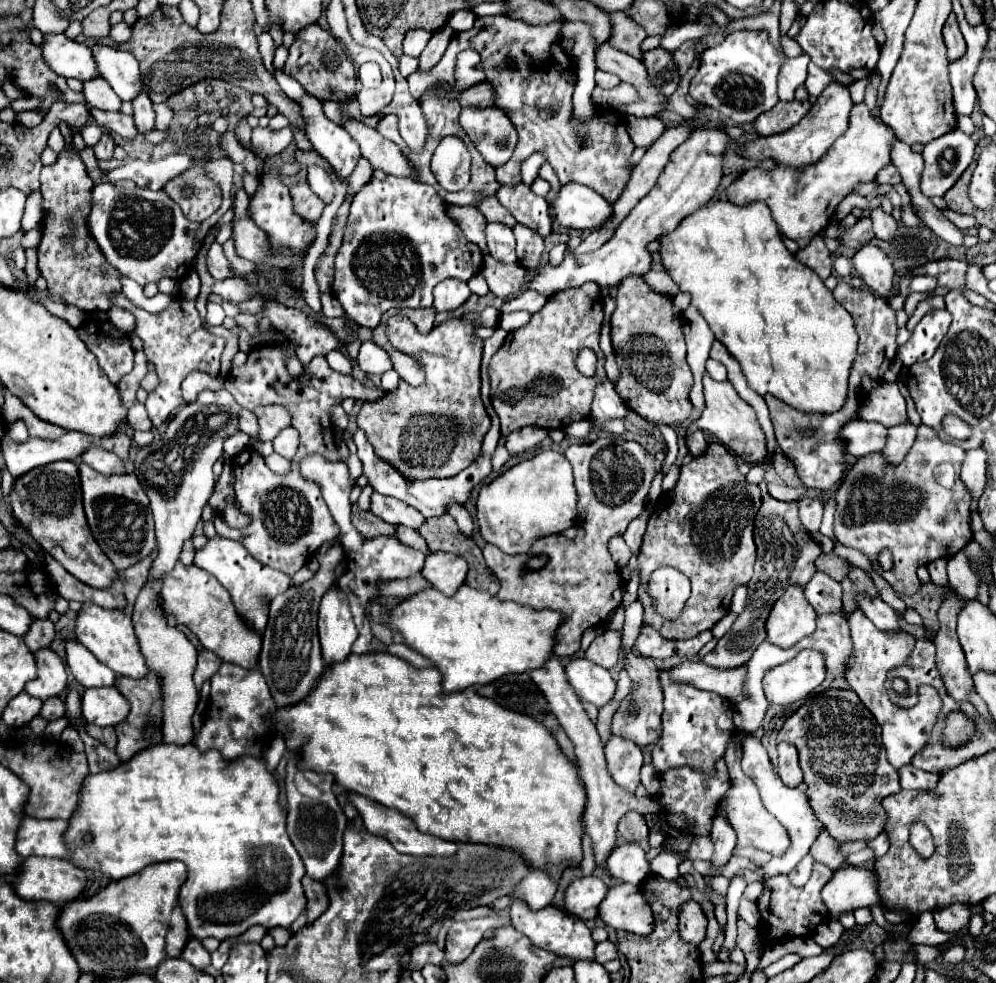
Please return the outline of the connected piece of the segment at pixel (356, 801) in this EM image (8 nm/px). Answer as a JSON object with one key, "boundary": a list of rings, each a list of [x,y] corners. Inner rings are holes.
{"boundary":[[[350,794],[350,800],[352,804],[358,808],[366,828],[376,834],[376,836],[382,836],[386,838],[398,852],[402,854],[412,854],[412,856],[454,856],[454,852],[458,852],[458,844],[454,842],[446,842],[442,838],[436,838],[436,836],[430,836],[430,834],[424,834],[416,828],[416,824],[404,816],[402,812],[394,810],[394,808],[386,808],[366,796],[360,796],[360,794]]]}

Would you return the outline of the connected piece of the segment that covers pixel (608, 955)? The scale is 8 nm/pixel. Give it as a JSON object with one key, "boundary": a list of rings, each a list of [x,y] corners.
{"boundary":[[[610,940],[600,942],[600,944],[596,946],[596,960],[598,960],[600,964],[604,964],[604,962],[608,962],[608,960],[614,960],[616,956],[618,956],[618,950],[616,950],[616,946],[614,946]]]}

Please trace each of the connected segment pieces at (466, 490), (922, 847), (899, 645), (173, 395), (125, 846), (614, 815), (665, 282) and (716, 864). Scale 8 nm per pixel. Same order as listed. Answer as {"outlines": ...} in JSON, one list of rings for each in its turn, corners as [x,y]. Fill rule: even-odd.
{"outlines":[[[[488,408],[488,414],[492,418],[492,426],[484,438],[484,446],[482,446],[482,454],[478,456],[478,460],[474,464],[470,464],[466,470],[462,470],[458,476],[454,478],[446,478],[446,480],[424,480],[424,482],[408,482],[396,468],[392,468],[390,464],[386,464],[384,460],[380,460],[376,454],[374,454],[374,448],[368,444],[366,440],[366,434],[362,432],[362,428],[358,428],[354,432],[354,442],[356,442],[356,448],[358,448],[358,456],[364,464],[364,476],[368,478],[370,486],[374,488],[374,492],[380,492],[384,496],[394,496],[410,506],[414,506],[416,510],[420,510],[424,514],[424,518],[438,518],[438,516],[444,516],[448,506],[450,504],[460,504],[460,506],[466,506],[468,500],[470,500],[470,494],[474,490],[474,486],[478,486],[490,472],[492,472],[492,466],[490,466],[490,458],[492,458],[492,452],[496,450],[496,444],[500,440],[500,420],[496,416],[496,412],[492,408]]],[[[914,822],[910,826],[910,844],[922,858],[930,858],[934,854],[934,844],[932,844],[932,834],[922,822]]],[[[854,610],[852,614],[848,614],[848,624],[850,624],[850,632],[852,632],[852,642],[854,642],[854,652],[850,658],[850,668],[846,672],[846,680],[852,686],[852,690],[860,696],[862,704],[874,714],[876,722],[882,728],[882,742],[886,748],[886,756],[890,760],[890,764],[898,770],[906,764],[910,764],[912,756],[916,752],[920,752],[926,746],[926,740],[930,736],[930,730],[936,722],[936,716],[940,712],[940,696],[934,688],[930,686],[920,686],[918,688],[918,706],[904,710],[894,706],[888,700],[888,692],[884,690],[884,680],[888,670],[904,664],[914,648],[914,636],[906,634],[906,632],[882,632],[878,630],[866,616],[862,616],[860,610]]],[[[116,294],[116,298],[112,296],[112,302],[116,306],[130,308],[134,312],[134,316],[136,316],[134,334],[142,338],[144,352],[146,352],[148,360],[154,362],[154,366],[156,366],[156,374],[158,374],[160,382],[152,392],[148,392],[144,406],[148,410],[148,418],[152,420],[154,428],[158,428],[182,404],[180,384],[190,372],[198,370],[198,372],[206,372],[210,376],[216,376],[220,372],[220,356],[222,356],[224,346],[226,346],[226,338],[212,336],[210,332],[206,332],[202,328],[200,316],[196,310],[196,300],[186,300],[186,298],[178,296],[160,314],[148,314],[140,308],[134,308],[124,294],[120,294],[120,296]]],[[[158,744],[152,748],[146,748],[142,752],[138,752],[130,762],[120,764],[114,770],[108,772],[100,772],[94,776],[88,776],[80,788],[80,804],[76,806],[74,816],[68,820],[70,828],[64,834],[66,846],[72,852],[72,862],[80,868],[88,868],[88,870],[102,870],[106,878],[112,880],[120,880],[132,874],[138,874],[140,870],[144,870],[150,864],[158,864],[158,862],[170,862],[170,860],[180,860],[186,864],[188,868],[188,880],[180,890],[180,906],[186,912],[188,918],[188,926],[190,926],[190,936],[204,940],[208,936],[218,938],[218,940],[226,940],[226,938],[234,938],[244,934],[250,926],[264,926],[264,928],[288,928],[306,908],[306,894],[302,888],[302,878],[306,874],[304,864],[300,860],[300,854],[296,852],[296,848],[292,846],[288,834],[286,834],[286,812],[280,806],[280,786],[278,780],[274,778],[272,772],[268,772],[266,768],[266,760],[264,758],[256,758],[256,756],[240,756],[238,760],[226,762],[226,758],[218,752],[218,750],[208,750],[208,752],[200,752],[194,744],[186,744],[186,746],[174,746],[174,744]]],[[[552,656],[542,668],[532,670],[530,678],[538,686],[538,690],[542,690],[550,710],[554,712],[554,716],[558,718],[558,722],[562,724],[564,732],[568,734],[568,738],[574,744],[574,754],[576,754],[578,764],[580,764],[580,776],[582,776],[582,782],[584,782],[586,794],[588,794],[586,812],[584,812],[586,834],[592,838],[592,850],[594,850],[596,866],[606,872],[606,856],[610,856],[610,852],[616,846],[616,826],[618,826],[618,820],[628,810],[646,810],[646,814],[648,812],[658,814],[660,812],[658,802],[654,798],[636,798],[634,794],[624,792],[624,788],[618,788],[618,784],[614,784],[614,780],[612,780],[612,776],[610,776],[610,772],[606,768],[604,746],[602,746],[602,740],[600,740],[600,736],[596,732],[596,726],[588,718],[588,714],[584,712],[576,692],[570,688],[570,682],[566,680],[566,672],[564,672],[564,666],[560,664],[558,656]]],[[[662,270],[662,272],[648,272],[648,274],[644,274],[644,280],[656,290],[656,292],[664,292],[664,294],[670,294],[670,296],[676,296],[678,292],[680,292],[680,288],[678,288],[678,284],[674,284],[672,280],[670,280],[670,274],[666,272],[666,270]]],[[[718,814],[714,818],[712,832],[710,832],[710,840],[714,844],[714,856],[710,860],[712,872],[708,872],[706,876],[714,878],[714,876],[720,876],[720,868],[730,860],[732,850],[736,846],[736,832],[730,828],[728,820],[722,814]]]]}

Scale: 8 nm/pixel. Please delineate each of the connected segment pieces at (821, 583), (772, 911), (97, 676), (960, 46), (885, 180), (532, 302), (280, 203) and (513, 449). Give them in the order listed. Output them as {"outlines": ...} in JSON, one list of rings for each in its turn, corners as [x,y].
{"outlines":[[[[816,572],[812,580],[804,586],[804,594],[808,602],[814,606],[816,614],[826,612],[842,612],[842,590],[840,582],[832,580],[824,572]]],[[[814,862],[812,876],[804,886],[792,886],[786,874],[778,874],[774,878],[764,880],[764,890],[758,896],[758,910],[760,910],[760,922],[762,930],[766,928],[764,944],[776,942],[776,940],[788,940],[788,938],[810,938],[814,934],[814,928],[828,916],[828,908],[820,896],[822,888],[830,882],[834,870],[830,870],[822,862]]],[[[70,640],[66,644],[66,658],[68,668],[84,688],[110,688],[116,684],[116,674],[96,660],[96,656],[92,656],[80,642]]],[[[954,12],[948,16],[946,26],[944,26],[944,42],[948,48],[948,60],[952,60],[952,62],[960,60],[966,54],[966,42],[958,28],[958,20],[956,20]]],[[[890,164],[882,170],[882,172],[878,172],[878,176],[876,176],[876,182],[878,184],[898,184],[900,182],[900,176],[898,176],[898,170],[896,168],[892,168]]],[[[520,290],[518,294],[504,300],[500,312],[508,314],[508,312],[518,312],[518,310],[528,310],[530,314],[534,314],[544,306],[544,302],[546,302],[546,298],[542,294],[538,294],[538,292]]],[[[278,172],[264,174],[260,178],[260,182],[262,182],[262,186],[254,194],[254,198],[250,200],[250,210],[252,210],[252,218],[254,218],[256,226],[260,226],[262,230],[266,230],[266,234],[270,236],[272,248],[274,250],[280,250],[284,246],[288,246],[292,250],[304,250],[304,248],[308,248],[314,242],[314,238],[316,238],[316,228],[314,228],[314,224],[308,224],[308,222],[304,222],[302,218],[298,218],[294,214],[290,192],[282,184]]],[[[526,426],[526,428],[520,428],[520,430],[514,430],[510,436],[508,436],[508,442],[506,442],[506,450],[510,454],[520,454],[528,448],[534,448],[538,442],[542,442],[544,438],[548,436],[546,430],[542,428],[536,428],[536,426]]]]}

